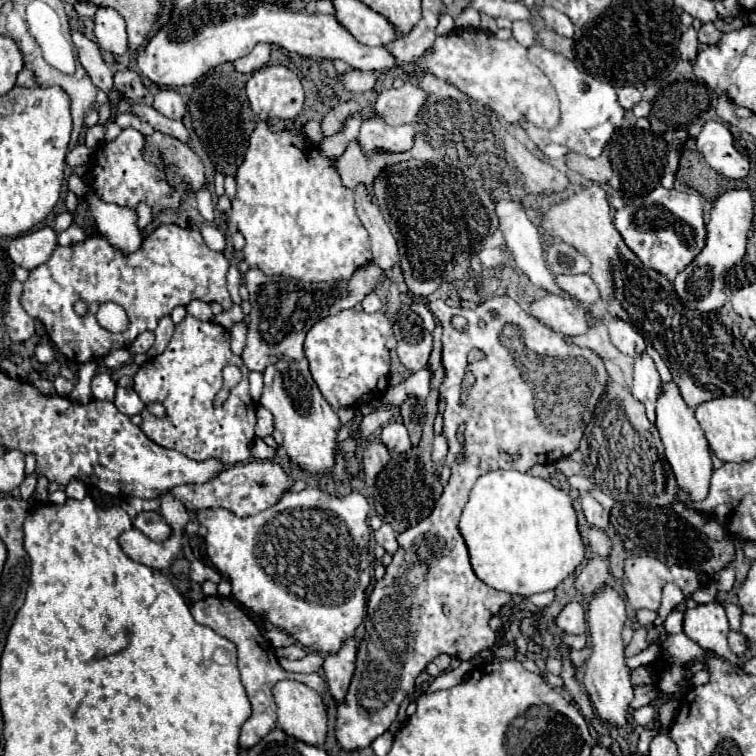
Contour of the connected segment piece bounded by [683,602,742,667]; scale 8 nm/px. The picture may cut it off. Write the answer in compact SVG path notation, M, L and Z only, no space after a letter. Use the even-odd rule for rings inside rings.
M709 602L709 604L701 604L693 610L687 610L685 620L683 620L683 632L693 642L697 642L703 650L715 652L717 656L729 660L732 665L742 666L740 658L733 654L727 646L729 622L727 622L723 604Z

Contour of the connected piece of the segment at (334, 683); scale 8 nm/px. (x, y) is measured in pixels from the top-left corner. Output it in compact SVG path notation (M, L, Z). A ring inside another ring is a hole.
M353 638L347 640L337 654L325 656L323 674L325 674L327 690L335 700L335 704L343 704L345 700L345 694L355 670L355 656L357 656L357 646Z

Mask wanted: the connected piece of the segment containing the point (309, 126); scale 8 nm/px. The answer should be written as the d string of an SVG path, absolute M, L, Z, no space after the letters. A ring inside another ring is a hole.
M313 120L303 126L303 134L305 134L315 146L319 146L323 140L321 124L319 124L319 122L313 122Z

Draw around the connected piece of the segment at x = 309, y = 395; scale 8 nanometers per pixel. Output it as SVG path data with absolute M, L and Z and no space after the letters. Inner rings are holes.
M301 358L297 362L293 360L275 362L263 372L263 376L265 376L265 386L259 402L273 414L275 428L285 438L283 448L289 454L289 458L311 474L331 472L335 464L335 446L337 446L337 432L341 428L341 422L337 412L327 404L317 384L313 382L307 360Z

